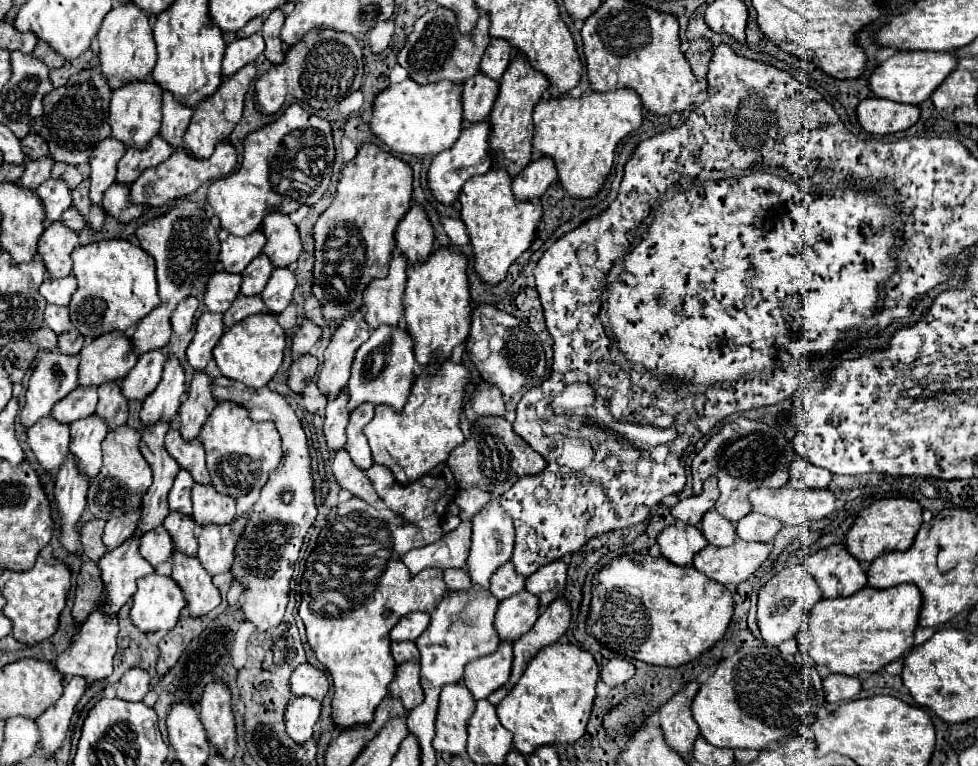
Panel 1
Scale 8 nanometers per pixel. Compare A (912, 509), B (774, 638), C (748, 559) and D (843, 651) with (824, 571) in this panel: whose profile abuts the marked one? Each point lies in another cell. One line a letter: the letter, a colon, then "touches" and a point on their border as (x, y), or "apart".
A: touches (851, 553)
B: touches (814, 579)
C: apart
D: touches (845, 596)

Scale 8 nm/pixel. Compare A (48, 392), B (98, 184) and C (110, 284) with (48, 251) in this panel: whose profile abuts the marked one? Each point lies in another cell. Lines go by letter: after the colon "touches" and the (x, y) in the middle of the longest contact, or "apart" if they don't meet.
A: apart
B: apart
C: touches (72, 260)

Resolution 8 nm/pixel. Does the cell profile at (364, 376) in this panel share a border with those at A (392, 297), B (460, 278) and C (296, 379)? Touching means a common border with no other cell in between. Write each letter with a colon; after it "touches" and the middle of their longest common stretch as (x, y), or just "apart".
A: touches (387, 325)
B: touches (412, 342)
C: apart

